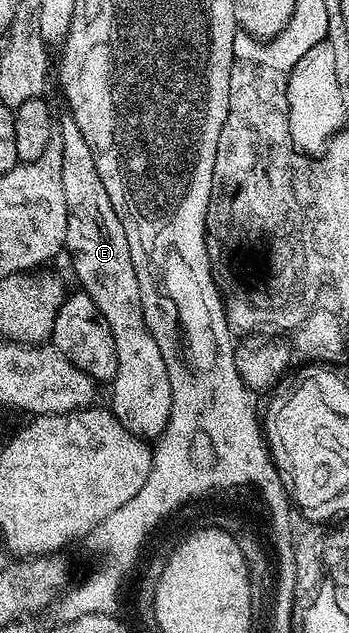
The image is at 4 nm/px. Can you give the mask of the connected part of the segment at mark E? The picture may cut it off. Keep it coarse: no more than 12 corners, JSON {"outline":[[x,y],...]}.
{"outline":[[60,117],[65,248],[115,338],[111,411],[153,442],[173,405],[123,222]]}

